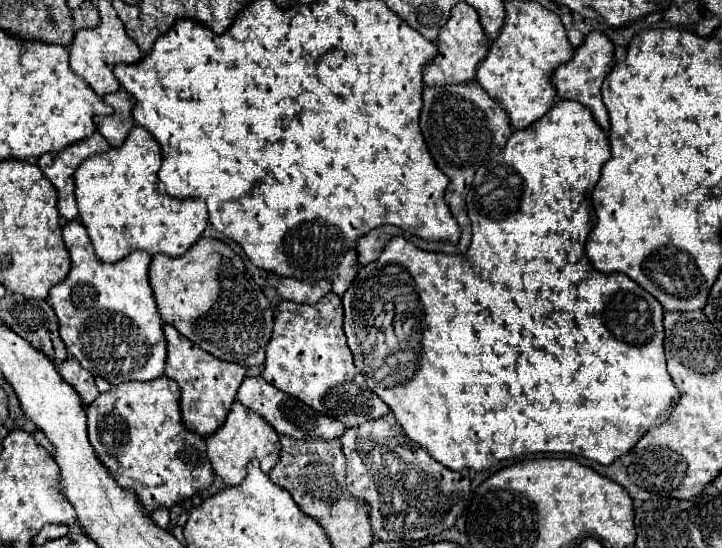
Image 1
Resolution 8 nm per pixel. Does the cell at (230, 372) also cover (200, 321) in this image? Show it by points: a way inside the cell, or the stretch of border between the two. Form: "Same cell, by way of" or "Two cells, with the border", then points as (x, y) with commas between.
Two cells, with the border (165, 324), (173, 325), (184, 337), (187, 337), (194, 345), (201, 347), (210, 355), (222, 361), (239, 363), (247, 368)

